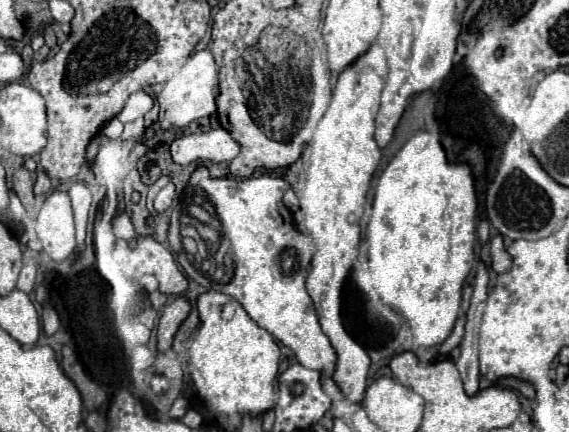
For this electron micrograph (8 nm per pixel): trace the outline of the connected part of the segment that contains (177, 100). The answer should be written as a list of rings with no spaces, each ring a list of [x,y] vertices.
[[[210,49],[196,51],[190,55],[186,65],[156,93],[156,99],[160,103],[160,113],[170,119],[174,129],[182,131],[188,127],[190,121],[216,113],[216,95],[218,95],[216,87],[218,87],[218,65]]]

